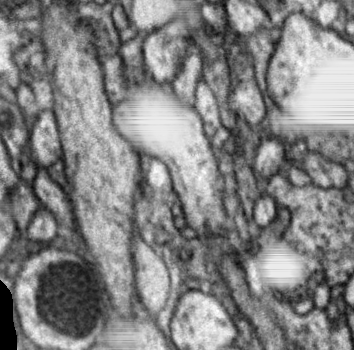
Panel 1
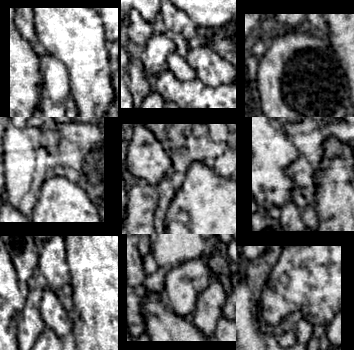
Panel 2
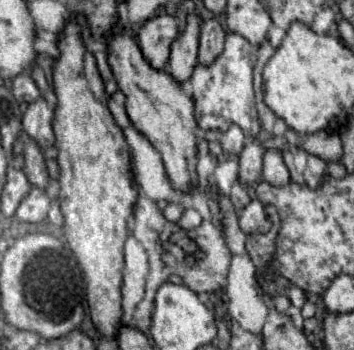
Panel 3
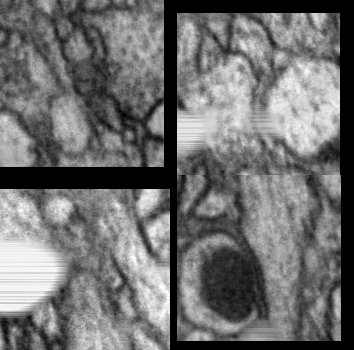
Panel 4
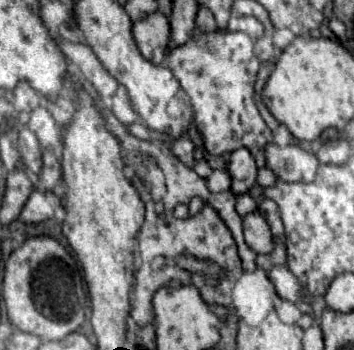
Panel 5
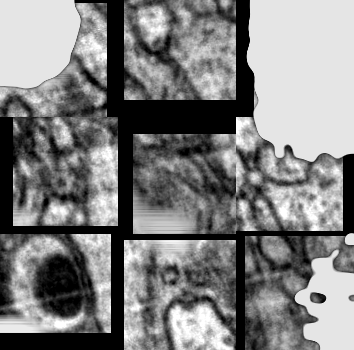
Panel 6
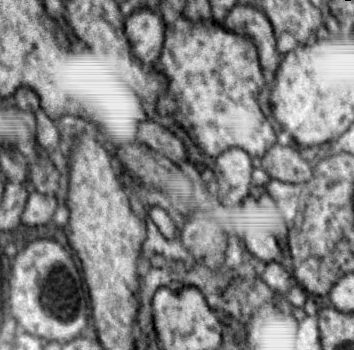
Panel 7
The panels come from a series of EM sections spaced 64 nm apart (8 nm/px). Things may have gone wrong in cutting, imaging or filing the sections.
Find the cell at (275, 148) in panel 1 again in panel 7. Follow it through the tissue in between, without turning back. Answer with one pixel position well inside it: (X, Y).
(232, 168)

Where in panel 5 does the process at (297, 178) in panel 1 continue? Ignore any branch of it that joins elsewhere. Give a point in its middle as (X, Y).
(266, 178)

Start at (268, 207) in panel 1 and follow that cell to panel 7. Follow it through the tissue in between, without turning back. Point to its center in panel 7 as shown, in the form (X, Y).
(264, 245)

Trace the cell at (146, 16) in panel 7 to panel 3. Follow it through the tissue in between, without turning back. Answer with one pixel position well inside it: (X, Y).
(156, 36)

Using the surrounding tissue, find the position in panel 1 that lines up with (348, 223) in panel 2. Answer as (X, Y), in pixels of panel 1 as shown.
(85, 103)

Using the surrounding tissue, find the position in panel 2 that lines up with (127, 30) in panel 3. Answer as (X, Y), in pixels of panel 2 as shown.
(152, 275)

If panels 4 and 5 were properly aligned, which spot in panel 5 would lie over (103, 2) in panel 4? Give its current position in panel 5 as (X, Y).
(280, 176)

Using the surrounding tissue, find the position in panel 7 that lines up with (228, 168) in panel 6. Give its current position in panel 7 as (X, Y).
(210, 145)

